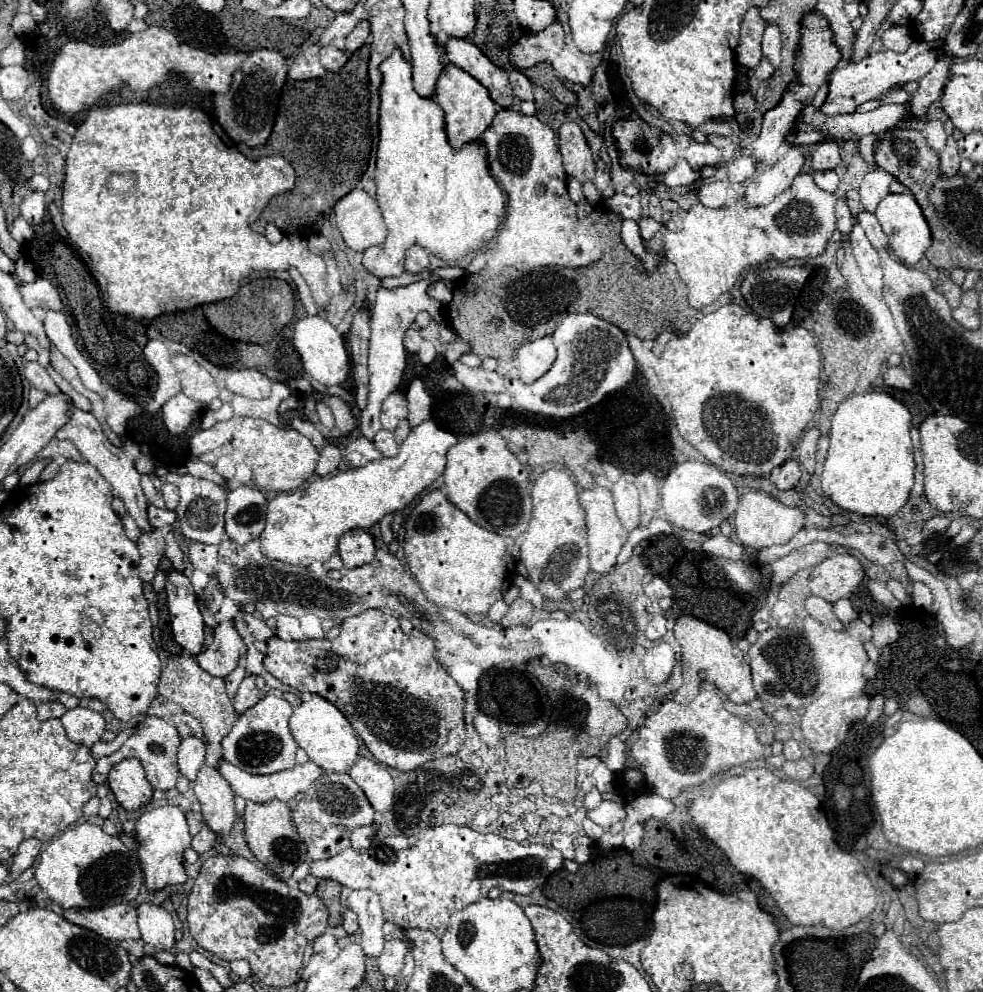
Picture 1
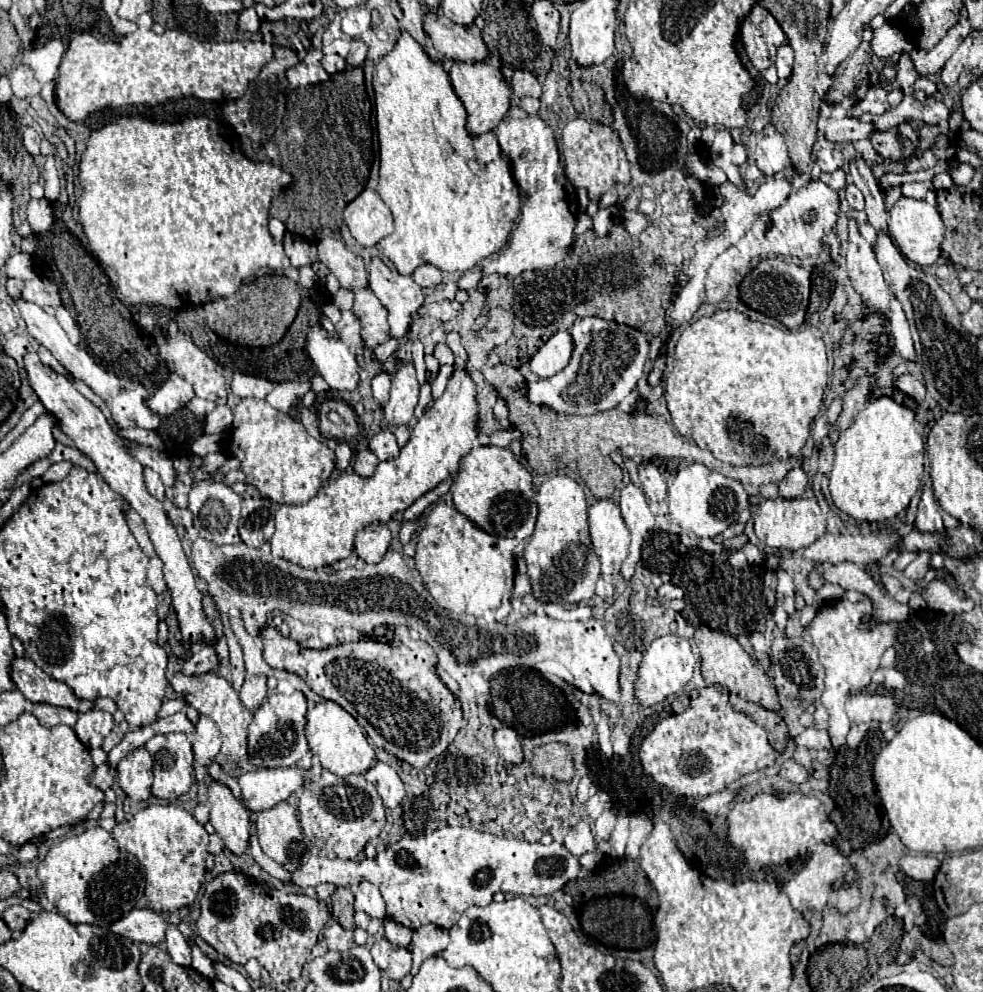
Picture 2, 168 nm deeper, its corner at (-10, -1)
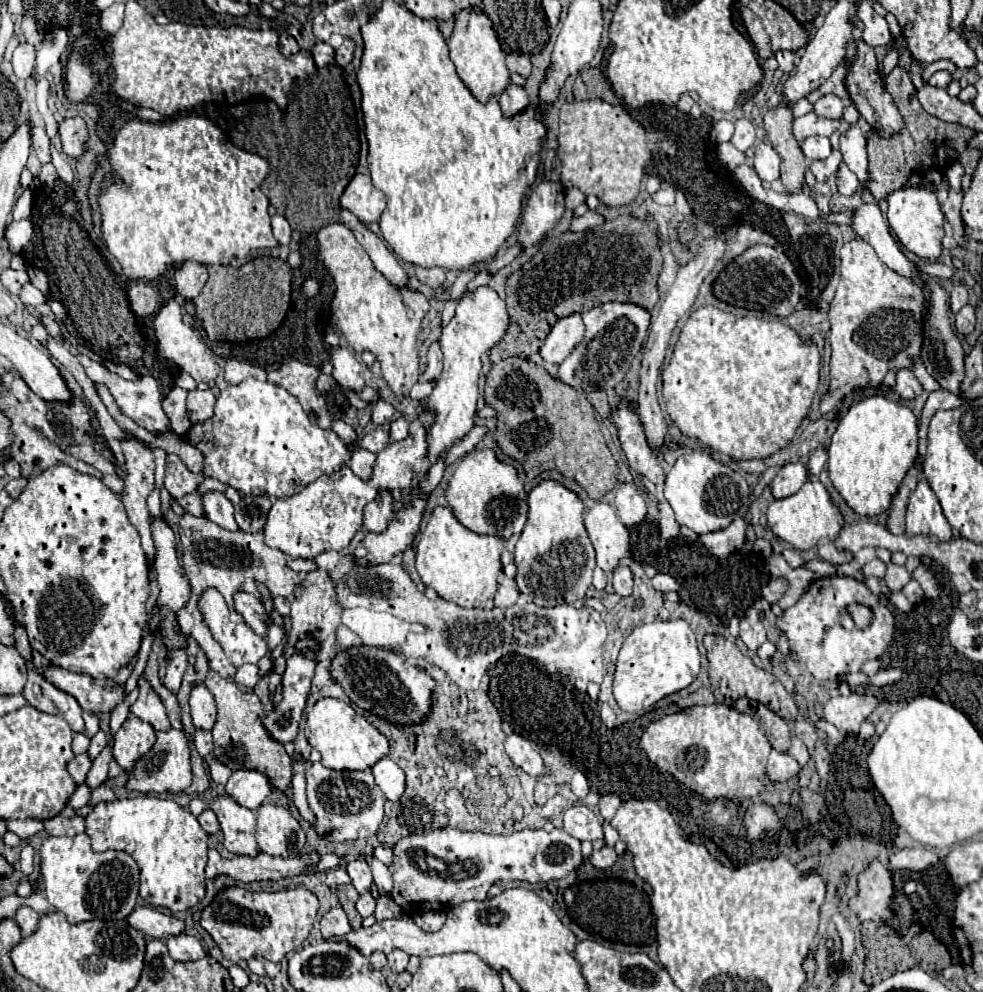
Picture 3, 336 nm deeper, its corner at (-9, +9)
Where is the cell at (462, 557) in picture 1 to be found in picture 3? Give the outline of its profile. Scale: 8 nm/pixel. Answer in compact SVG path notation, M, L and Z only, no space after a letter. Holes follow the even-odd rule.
M437 506L417 544L415 568L425 586L431 586L441 598L463 608L483 608L497 592L497 574L501 572L501 552L505 538L477 534L465 528L449 506Z

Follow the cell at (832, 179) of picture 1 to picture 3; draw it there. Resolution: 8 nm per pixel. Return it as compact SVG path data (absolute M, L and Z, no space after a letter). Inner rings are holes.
M833 150L833 154L827 160L813 162L809 168L811 168L811 172L815 174L817 180L827 180L827 178L831 178L837 172L839 164L841 164L841 152Z

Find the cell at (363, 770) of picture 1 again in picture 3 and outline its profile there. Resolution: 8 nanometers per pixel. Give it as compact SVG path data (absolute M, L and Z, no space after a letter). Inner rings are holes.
M387 756L381 758L377 764L373 764L371 772L375 776L375 784L383 790L387 800L395 802L403 796L403 792L405 792L405 774L391 758L387 758Z

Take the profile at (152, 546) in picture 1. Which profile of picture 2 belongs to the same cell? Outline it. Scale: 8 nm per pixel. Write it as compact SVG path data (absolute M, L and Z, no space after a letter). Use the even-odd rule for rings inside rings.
M152 558L148 564L148 584L152 584L152 590L156 594L164 592L164 578L162 578L162 562L158 558Z

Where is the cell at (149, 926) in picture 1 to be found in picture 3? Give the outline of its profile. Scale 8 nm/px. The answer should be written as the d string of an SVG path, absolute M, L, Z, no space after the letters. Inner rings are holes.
M177 934L177 936L169 936L167 938L167 948L169 954L179 960L179 962L187 962L187 960L199 960L205 956L203 946L199 944L199 940L195 936L189 934Z

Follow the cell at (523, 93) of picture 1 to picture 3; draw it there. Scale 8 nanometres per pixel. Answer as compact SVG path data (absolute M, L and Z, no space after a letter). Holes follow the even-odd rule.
M507 54L507 68L511 72L517 72L519 76L527 78L531 74L531 60L521 54Z

